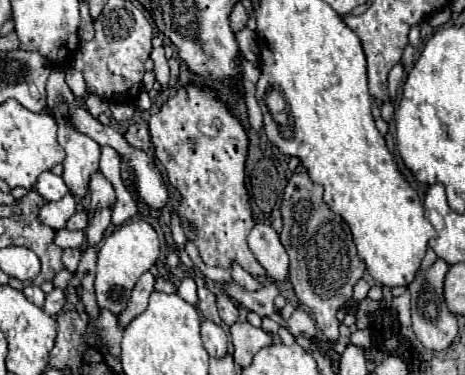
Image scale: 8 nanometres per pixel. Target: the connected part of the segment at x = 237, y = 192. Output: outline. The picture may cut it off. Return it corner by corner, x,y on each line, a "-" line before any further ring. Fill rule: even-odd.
181,88
149,120
155,158
165,166
169,184
181,194
179,216
187,238
199,248
207,266
227,268
229,260
241,264
251,276
265,276
245,242
245,224
255,224
245,188
247,134
229,108
209,88
-
187,224
193,224
189,228

